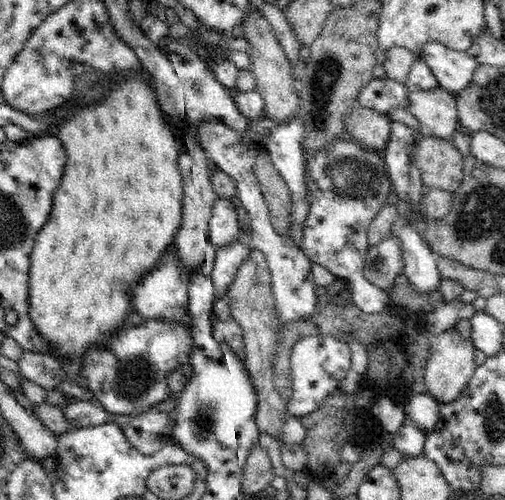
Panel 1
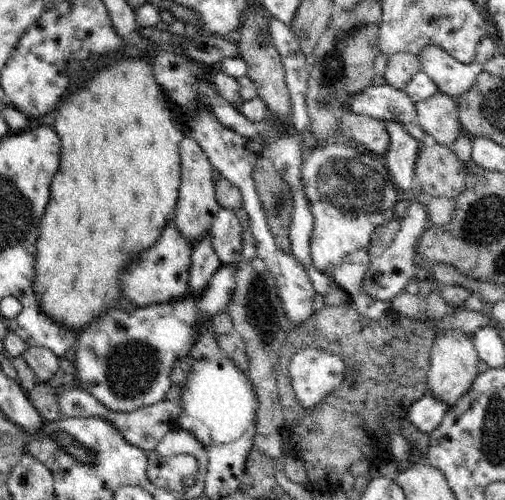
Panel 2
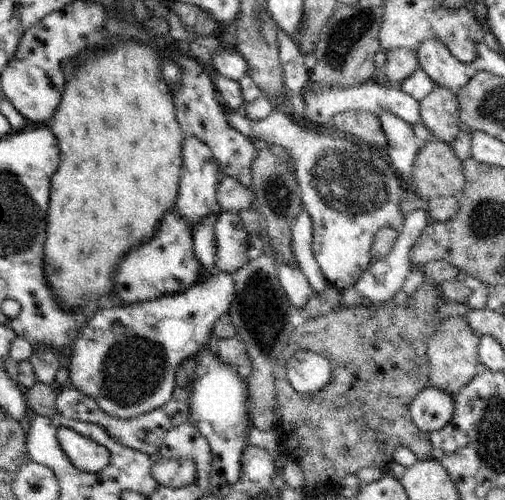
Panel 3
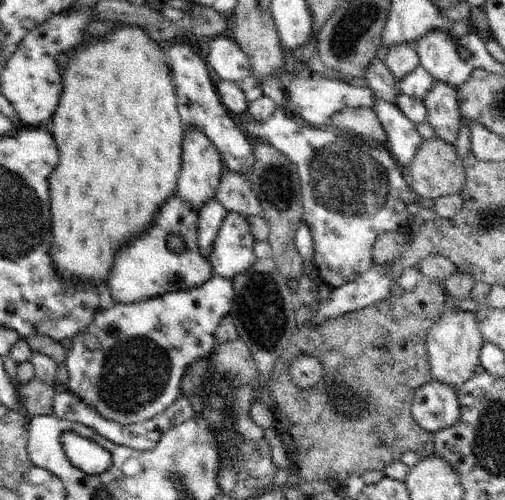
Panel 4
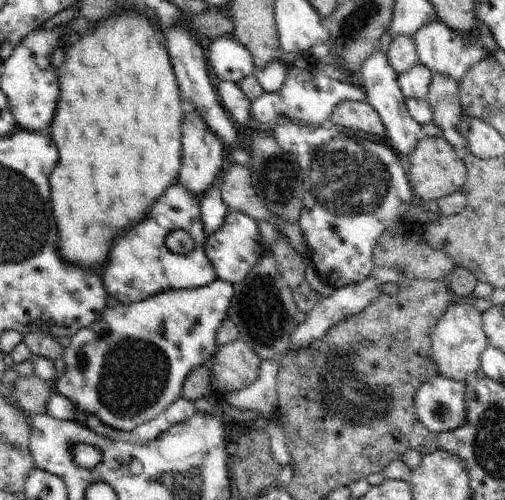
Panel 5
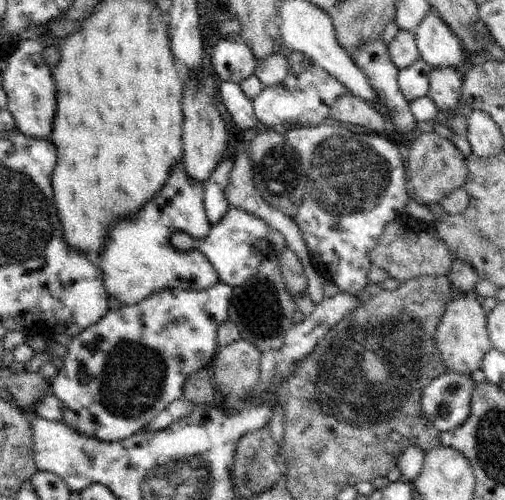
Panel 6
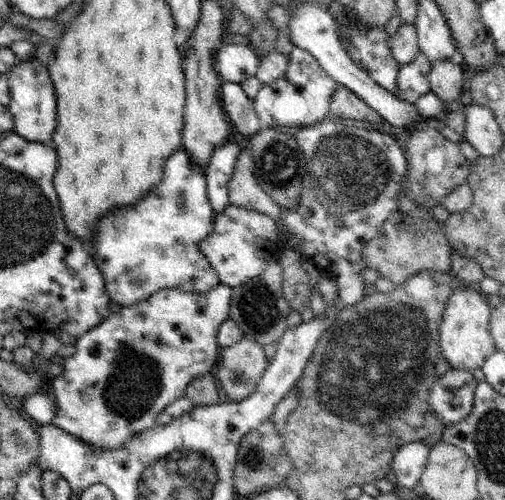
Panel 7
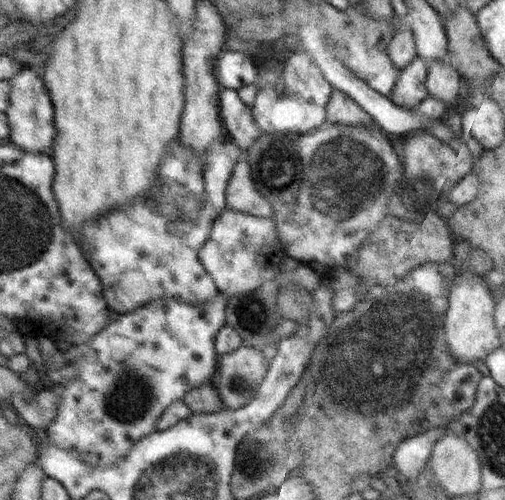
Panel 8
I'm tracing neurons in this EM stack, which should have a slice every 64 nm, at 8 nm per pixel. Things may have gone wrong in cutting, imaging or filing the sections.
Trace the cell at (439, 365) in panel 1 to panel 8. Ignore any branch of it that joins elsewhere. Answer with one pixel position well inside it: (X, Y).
(471, 330)

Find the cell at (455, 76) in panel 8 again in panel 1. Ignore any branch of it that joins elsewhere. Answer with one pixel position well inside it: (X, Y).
(437, 110)

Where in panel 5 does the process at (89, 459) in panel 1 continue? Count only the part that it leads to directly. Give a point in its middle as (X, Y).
(183, 479)

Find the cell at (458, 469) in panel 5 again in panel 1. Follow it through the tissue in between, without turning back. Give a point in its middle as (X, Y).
(425, 493)

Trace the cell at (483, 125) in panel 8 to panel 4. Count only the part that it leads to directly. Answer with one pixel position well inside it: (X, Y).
(487, 146)

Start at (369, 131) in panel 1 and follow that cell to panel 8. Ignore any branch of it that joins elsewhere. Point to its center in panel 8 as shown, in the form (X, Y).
(342, 110)

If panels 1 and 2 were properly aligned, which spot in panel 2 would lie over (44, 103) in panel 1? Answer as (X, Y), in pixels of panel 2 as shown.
(42, 93)

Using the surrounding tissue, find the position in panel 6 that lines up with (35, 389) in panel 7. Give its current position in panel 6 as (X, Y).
(35, 389)

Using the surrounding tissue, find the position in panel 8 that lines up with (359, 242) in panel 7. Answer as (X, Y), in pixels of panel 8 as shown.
(356, 249)

